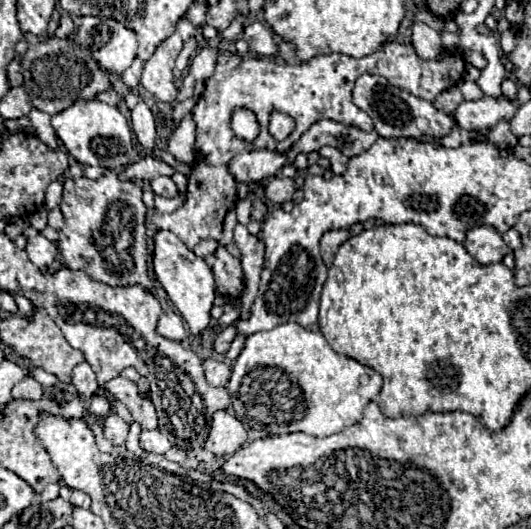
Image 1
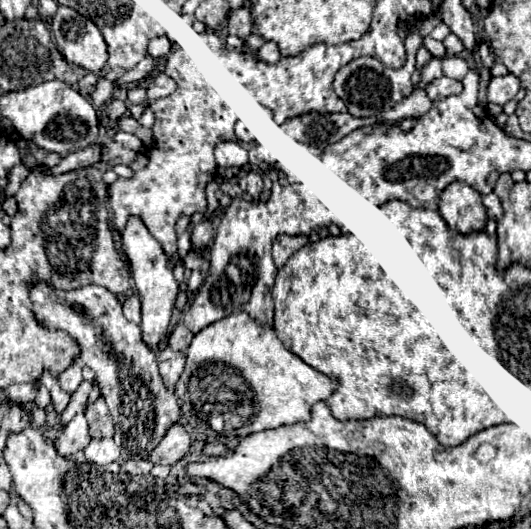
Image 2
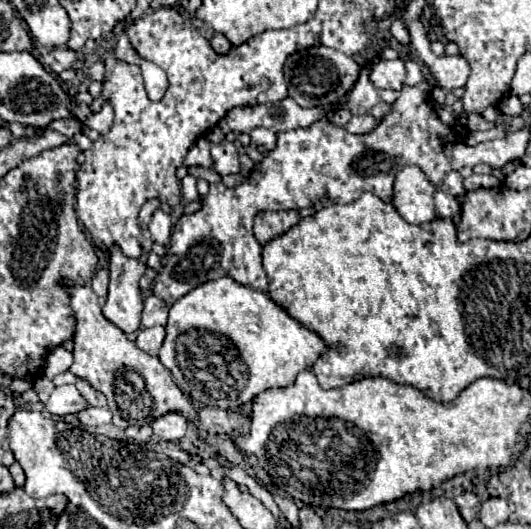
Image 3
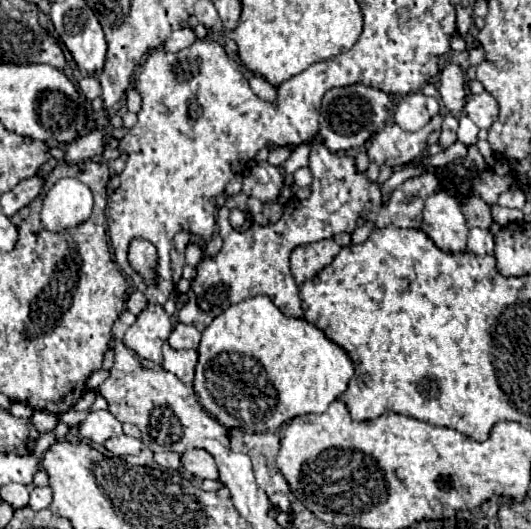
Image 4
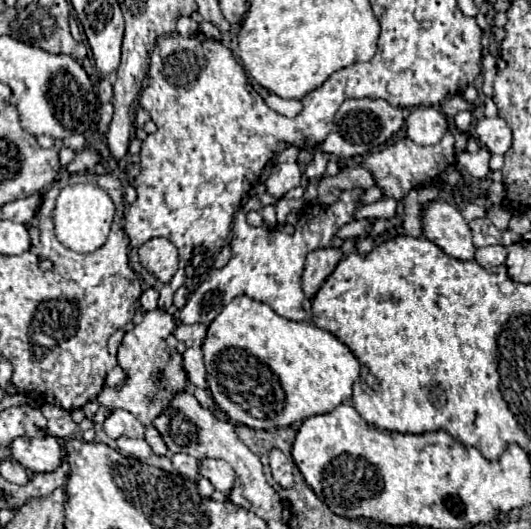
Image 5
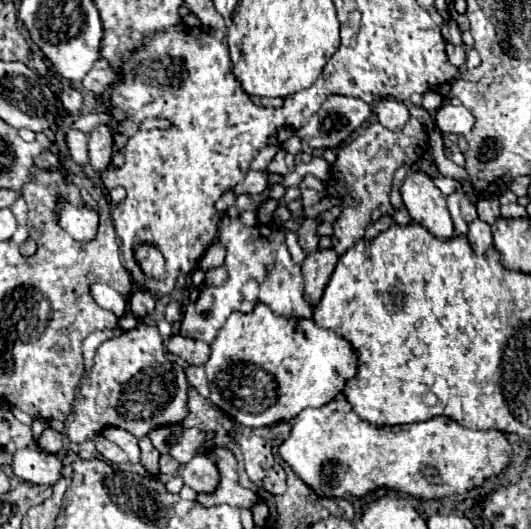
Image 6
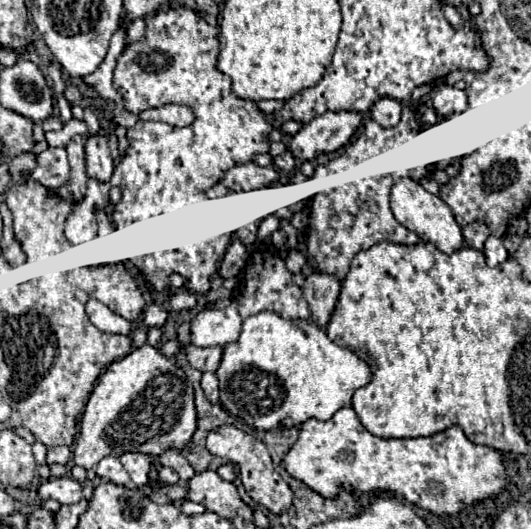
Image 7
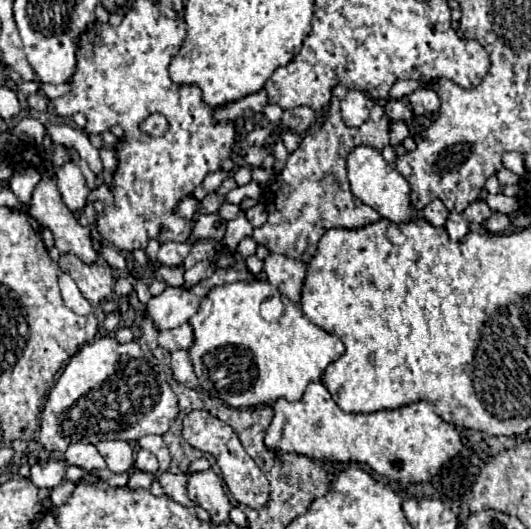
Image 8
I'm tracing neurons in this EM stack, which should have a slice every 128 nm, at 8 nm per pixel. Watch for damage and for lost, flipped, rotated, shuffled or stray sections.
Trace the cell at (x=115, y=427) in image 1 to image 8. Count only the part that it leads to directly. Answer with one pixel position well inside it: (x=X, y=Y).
(x=118, y=456)

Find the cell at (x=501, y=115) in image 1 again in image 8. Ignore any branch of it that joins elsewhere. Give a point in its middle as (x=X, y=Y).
(x=355, y=109)

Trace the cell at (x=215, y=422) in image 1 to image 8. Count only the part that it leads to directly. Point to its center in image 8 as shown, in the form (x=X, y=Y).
(x=204, y=488)

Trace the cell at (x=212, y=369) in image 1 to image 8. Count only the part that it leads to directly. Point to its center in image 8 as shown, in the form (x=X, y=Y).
(x=183, y=370)

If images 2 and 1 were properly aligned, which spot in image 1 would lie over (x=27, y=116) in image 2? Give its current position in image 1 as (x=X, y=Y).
(x=62, y=131)

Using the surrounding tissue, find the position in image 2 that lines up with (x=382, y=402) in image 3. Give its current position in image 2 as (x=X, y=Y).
(x=398, y=443)

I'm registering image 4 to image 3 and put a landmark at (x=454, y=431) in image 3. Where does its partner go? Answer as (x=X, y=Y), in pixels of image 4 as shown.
(x=479, y=466)

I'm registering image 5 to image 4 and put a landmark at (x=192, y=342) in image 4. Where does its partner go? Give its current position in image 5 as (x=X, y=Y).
(x=195, y=337)

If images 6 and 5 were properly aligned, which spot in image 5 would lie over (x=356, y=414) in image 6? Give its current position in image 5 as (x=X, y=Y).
(x=366, y=421)

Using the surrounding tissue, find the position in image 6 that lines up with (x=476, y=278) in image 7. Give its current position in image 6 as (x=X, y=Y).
(x=466, y=270)

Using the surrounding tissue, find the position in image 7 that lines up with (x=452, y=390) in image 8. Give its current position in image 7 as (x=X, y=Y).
(x=486, y=415)

